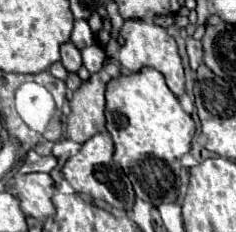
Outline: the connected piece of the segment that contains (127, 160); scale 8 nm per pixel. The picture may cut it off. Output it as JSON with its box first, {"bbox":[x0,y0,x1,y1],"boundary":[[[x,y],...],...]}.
{"bbox":[105,67,195,205],"boundary":[[[151,67],[119,75],[107,83],[105,101],[105,127],[115,143],[113,159],[133,183],[135,195],[151,205],[177,201],[181,189],[179,161],[191,147],[195,121],[183,111],[163,75]]]}

